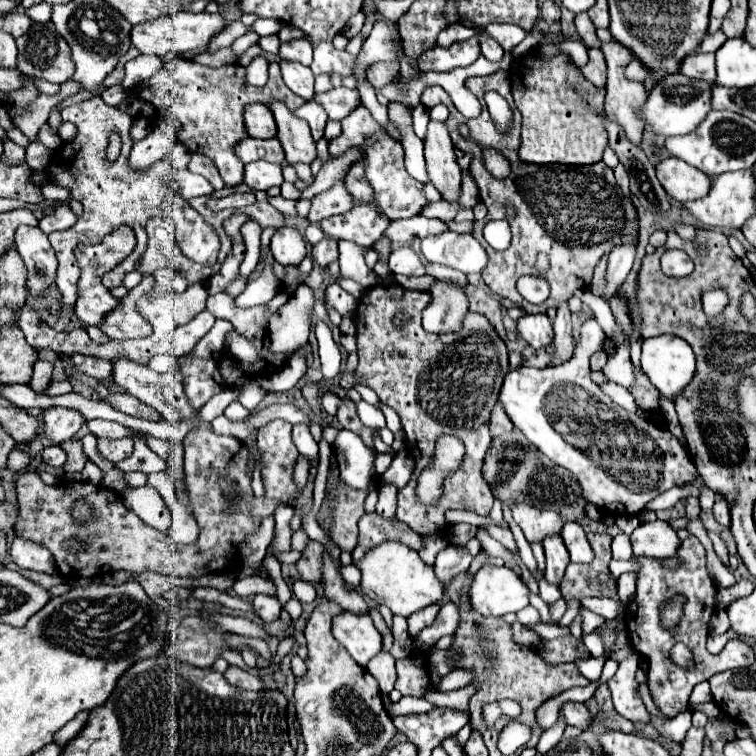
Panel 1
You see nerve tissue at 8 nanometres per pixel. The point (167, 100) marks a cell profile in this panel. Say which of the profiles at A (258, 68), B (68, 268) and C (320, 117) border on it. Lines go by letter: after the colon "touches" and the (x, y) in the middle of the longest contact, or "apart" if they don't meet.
A: touches (253, 84)
B: touches (124, 112)
C: touches (299, 106)

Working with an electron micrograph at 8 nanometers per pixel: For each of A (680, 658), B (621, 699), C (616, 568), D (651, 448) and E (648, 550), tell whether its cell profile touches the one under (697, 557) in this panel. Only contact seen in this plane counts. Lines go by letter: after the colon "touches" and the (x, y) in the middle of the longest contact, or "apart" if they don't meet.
A: touches (680, 665)
B: touches (636, 649)
C: touches (636, 564)
D: apart
E: touches (648, 556)

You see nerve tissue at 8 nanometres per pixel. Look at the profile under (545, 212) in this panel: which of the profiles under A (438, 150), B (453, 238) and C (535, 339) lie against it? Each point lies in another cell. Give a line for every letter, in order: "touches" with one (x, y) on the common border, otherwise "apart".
A: touches (449, 135)
B: touches (484, 250)
C: touches (535, 313)

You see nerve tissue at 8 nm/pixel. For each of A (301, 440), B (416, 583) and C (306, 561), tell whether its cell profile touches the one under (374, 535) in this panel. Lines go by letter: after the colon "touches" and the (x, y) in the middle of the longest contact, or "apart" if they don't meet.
A: apart
B: touches (386, 541)
C: apart

